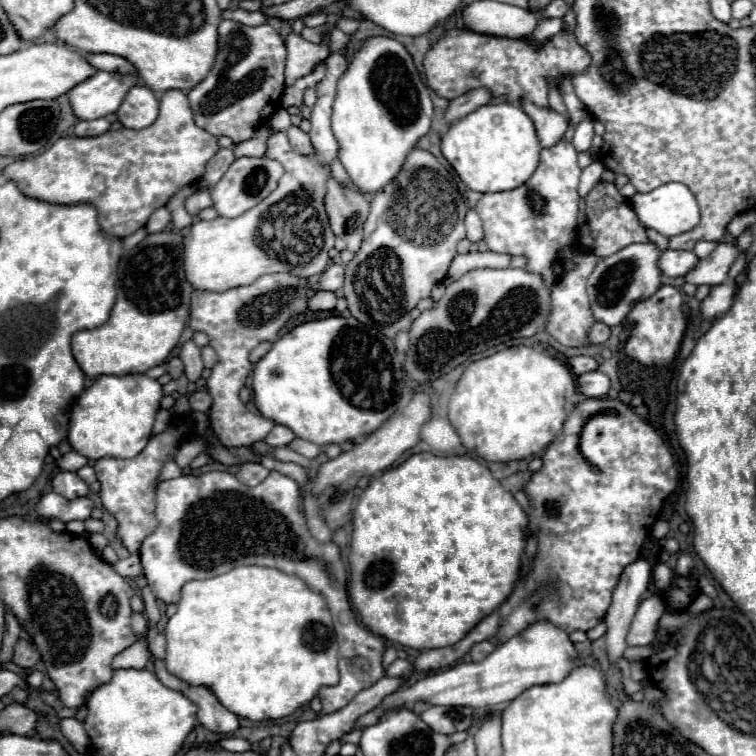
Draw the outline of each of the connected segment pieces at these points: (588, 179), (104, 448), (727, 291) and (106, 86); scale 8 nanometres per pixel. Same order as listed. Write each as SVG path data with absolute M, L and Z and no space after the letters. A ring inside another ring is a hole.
M594 160L588 168L583 169L578 186L578 193L581 197L588 195L596 182L600 180L602 172L604 172L604 166L598 160Z
M146 374L124 376L98 376L90 388L86 388L68 406L68 442L88 460L98 458L134 458L144 450L152 436L154 416L160 408L164 392L158 380Z
M724 282L714 286L710 294L702 300L702 308L700 308L702 316L708 320L714 320L718 314L724 314L732 306L734 292L736 292L734 282Z
M96 72L68 92L74 114L80 120L96 120L114 114L126 92L138 82L132 74Z

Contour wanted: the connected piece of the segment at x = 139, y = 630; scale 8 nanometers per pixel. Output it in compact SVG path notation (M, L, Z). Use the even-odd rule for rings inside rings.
M132 614L132 632L136 634L136 638L140 638L144 632L146 632L146 628L148 628L148 622L146 622L146 616L144 614Z

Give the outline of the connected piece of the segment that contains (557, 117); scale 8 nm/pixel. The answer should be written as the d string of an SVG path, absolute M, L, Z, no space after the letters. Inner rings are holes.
M520 102L520 108L532 118L540 144L544 148L554 146L554 142L558 142L564 136L566 128L568 128L568 118L564 114L554 112L550 108L534 106L532 102Z

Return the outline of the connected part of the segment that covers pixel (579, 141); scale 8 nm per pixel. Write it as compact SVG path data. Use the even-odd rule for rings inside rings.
M586 118L578 124L576 132L574 132L574 138L572 138L572 144L578 152L590 152L592 156L596 156L594 152L594 146L592 146L592 136L594 136L594 128L592 128L592 118Z

